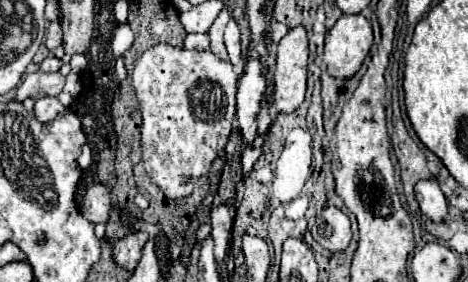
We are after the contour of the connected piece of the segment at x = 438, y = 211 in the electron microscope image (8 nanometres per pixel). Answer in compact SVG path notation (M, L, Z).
M422 179L414 185L414 193L416 193L416 201L420 205L420 211L432 219L432 221L444 221L446 213L448 213L448 203L444 193L438 187L436 179Z

